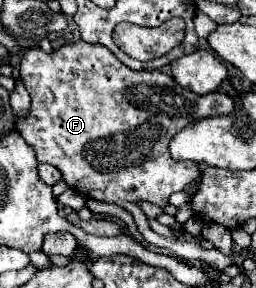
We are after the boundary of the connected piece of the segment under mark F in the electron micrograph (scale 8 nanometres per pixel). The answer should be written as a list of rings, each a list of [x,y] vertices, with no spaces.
[[[88,42],[66,44],[52,54],[46,54],[40,48],[26,50],[20,64],[20,78],[32,96],[32,108],[26,118],[16,122],[16,130],[36,150],[38,162],[56,166],[62,172],[62,180],[66,180],[66,184],[70,184],[78,194],[124,206],[134,216],[134,222],[146,242],[168,248],[186,260],[200,262],[218,272],[232,264],[232,256],[222,256],[218,250],[206,250],[198,242],[180,244],[174,238],[160,238],[150,228],[146,228],[146,216],[142,216],[142,210],[136,206],[136,200],[148,200],[162,208],[168,204],[170,194],[184,190],[200,176],[198,164],[176,162],[168,154],[168,142],[172,136],[190,124],[188,90],[178,86],[172,76],[160,70],[130,70],[108,48]]]

